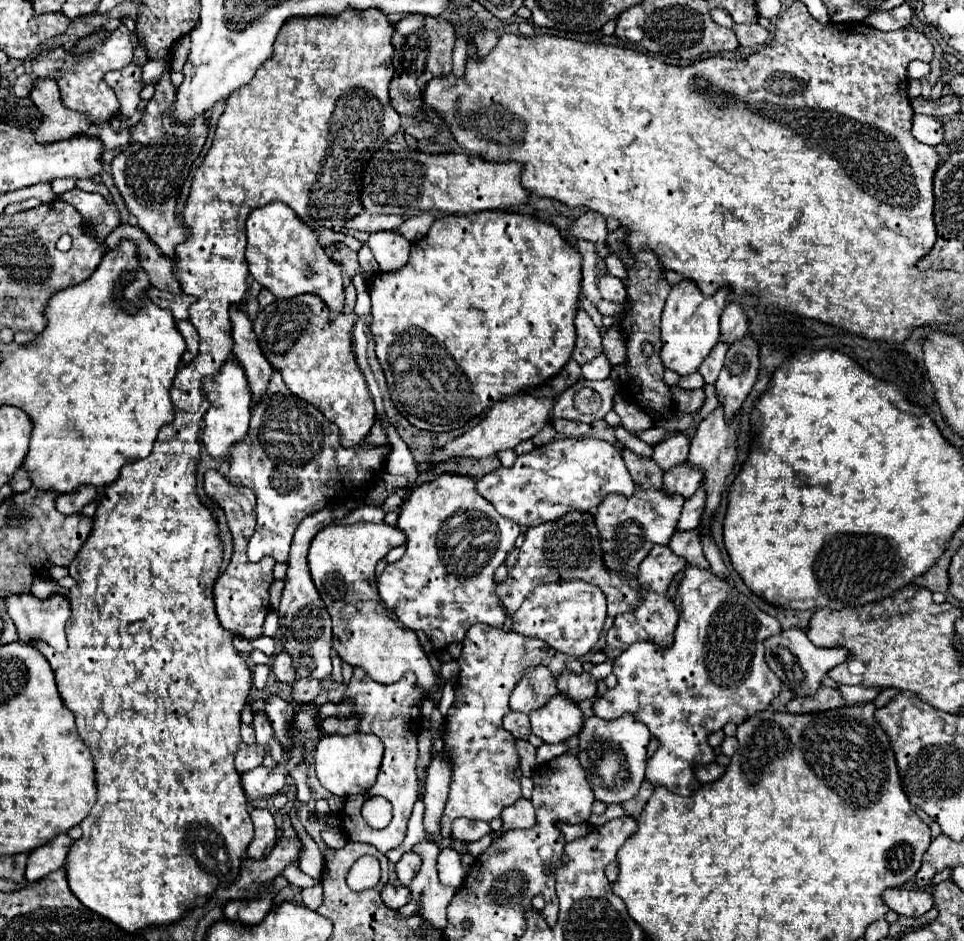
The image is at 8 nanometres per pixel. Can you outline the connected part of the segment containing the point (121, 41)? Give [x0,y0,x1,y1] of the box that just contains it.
[33,19,133,123]

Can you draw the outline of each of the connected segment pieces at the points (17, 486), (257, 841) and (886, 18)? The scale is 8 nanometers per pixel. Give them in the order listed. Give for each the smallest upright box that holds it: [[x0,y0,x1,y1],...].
[[11,467,31,493],[247,809,277,859],[865,3,913,31]]

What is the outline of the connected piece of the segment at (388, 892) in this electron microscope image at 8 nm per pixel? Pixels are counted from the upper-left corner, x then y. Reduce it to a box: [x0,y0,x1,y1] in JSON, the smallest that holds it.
[381,883,411,909]

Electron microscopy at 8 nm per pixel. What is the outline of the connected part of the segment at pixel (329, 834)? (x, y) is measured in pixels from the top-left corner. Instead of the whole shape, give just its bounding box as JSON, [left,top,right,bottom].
[321,828,347,849]

